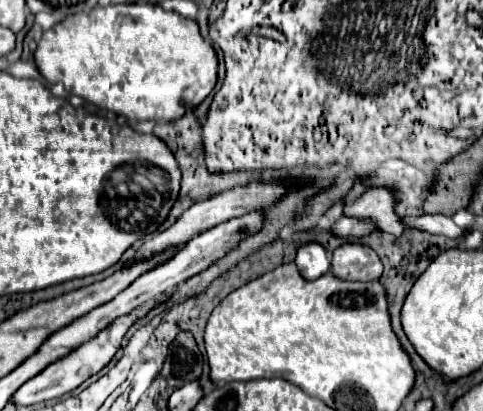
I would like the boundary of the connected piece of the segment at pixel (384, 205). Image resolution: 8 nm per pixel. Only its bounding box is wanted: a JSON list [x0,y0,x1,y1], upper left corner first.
[345,189,401,235]

